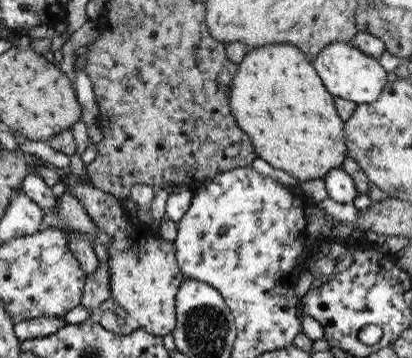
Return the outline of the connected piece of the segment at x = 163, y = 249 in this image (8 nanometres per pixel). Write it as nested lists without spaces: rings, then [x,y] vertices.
[[[69,184],[65,188],[65,193],[76,199],[94,224],[99,223],[97,227],[110,236],[109,244],[106,247],[106,262],[109,269],[110,297],[114,300],[115,305],[123,308],[137,322],[138,328],[147,335],[162,338],[171,333],[175,326],[175,294],[179,284],[185,279],[177,266],[173,243],[161,239],[161,236],[157,236],[157,232],[151,230],[145,223],[129,216],[124,210],[123,202],[90,184]]]

